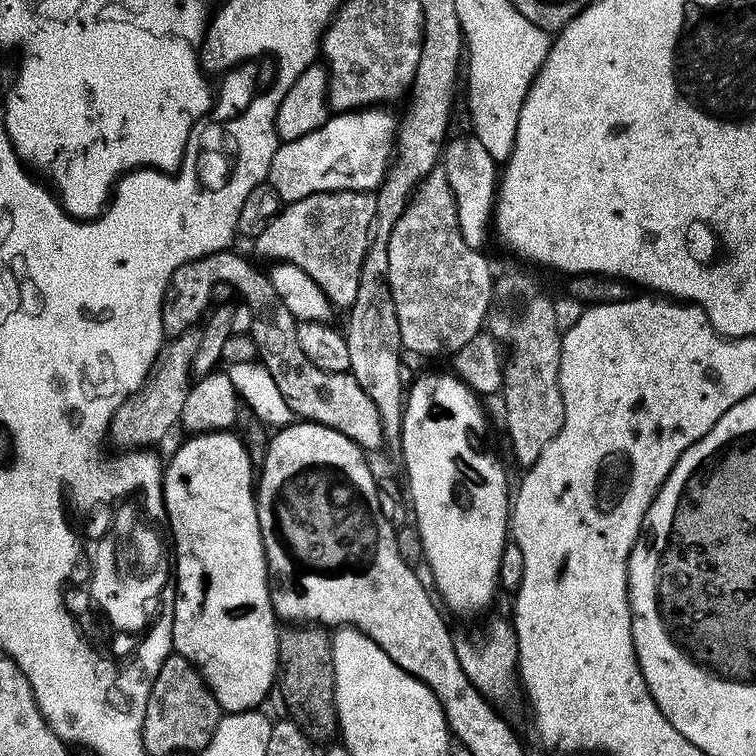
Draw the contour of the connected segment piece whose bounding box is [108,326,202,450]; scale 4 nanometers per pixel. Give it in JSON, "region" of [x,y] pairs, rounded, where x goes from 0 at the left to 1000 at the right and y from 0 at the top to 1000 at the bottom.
{"region":[[[255,431],[246,435],[241,442],[218,448],[212,464],[206,467],[206,475],[201,479],[201,485],[196,493],[196,501],[181,519],[167,525],[167,528],[153,538],[153,545],[148,549],[148,558],[143,562],[143,577],[155,587],[159,595],[185,595],[192,590],[206,590],[212,581],[229,565],[237,562],[241,548],[241,532],[246,532],[246,521],[251,512],[251,501],[255,496],[254,480],[262,468],[262,458],[267,458],[267,438],[263,433]]]}

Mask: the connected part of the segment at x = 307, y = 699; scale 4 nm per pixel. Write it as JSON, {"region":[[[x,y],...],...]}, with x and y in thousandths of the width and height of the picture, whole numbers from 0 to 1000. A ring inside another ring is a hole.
{"region":[[[381,828],[369,837],[368,914],[376,919],[381,935],[380,951],[388,952],[414,981],[438,980],[447,968],[444,950],[444,903],[439,849],[435,837],[423,828]],[[377,831],[381,831],[377,833]]]}

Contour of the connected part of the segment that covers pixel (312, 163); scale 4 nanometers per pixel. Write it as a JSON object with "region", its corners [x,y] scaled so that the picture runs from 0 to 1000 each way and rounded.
{"region":[[[488,140],[464,148],[435,152],[434,160],[421,172],[393,185],[372,189],[357,214],[353,242],[368,255],[372,266],[398,265],[417,254],[484,254],[491,255],[508,242],[513,218],[521,210],[526,179],[526,159],[508,140]]]}

